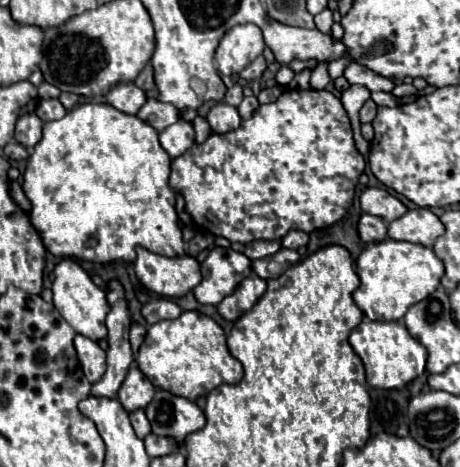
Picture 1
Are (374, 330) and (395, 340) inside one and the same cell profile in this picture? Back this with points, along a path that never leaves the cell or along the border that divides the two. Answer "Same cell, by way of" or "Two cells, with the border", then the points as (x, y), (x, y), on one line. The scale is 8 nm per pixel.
Same cell, by way of (389, 343)

